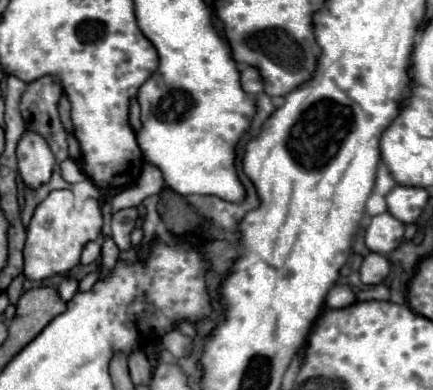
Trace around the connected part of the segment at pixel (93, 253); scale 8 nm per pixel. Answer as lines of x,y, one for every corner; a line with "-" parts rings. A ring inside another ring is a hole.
98,241
86,243
86,247
82,251
82,257
80,257
80,263
82,265
90,265
90,263
94,263
98,259
100,259
100,243

